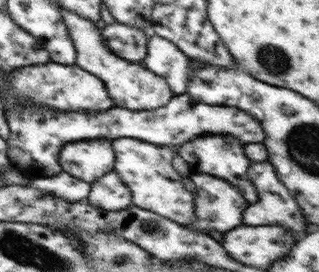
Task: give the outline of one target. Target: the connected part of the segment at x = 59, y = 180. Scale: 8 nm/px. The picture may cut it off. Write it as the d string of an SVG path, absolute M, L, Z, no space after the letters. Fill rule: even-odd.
M56 174L50 178L29 178L26 176L26 185L28 188L36 188L37 190L52 193L56 197L60 197L68 202L82 201L90 194L90 186L88 182L82 182L70 174Z

